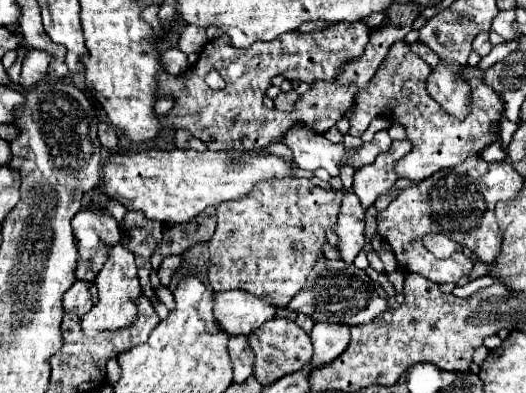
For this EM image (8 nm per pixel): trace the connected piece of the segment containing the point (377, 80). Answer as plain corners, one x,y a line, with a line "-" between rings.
397,41
391,45
387,59
379,65
369,85
357,93
355,109
345,113
345,117
351,119
349,133
355,137
361,137
361,133
369,127
371,119
381,115
379,105
383,103
389,107
387,111
383,111
383,115
405,125
407,137
413,143
413,151
407,157
399,159
399,163
395,163
395,173
401,179
409,179
413,185
421,183
423,179
431,177
443,167
459,165
471,153
481,153
483,147
495,141
495,133
499,127
493,127
493,123
499,121
503,115
503,101
497,97
493,89
481,83
483,71
473,67
465,67
459,71
459,75
465,75
467,83
471,85
473,101
471,101
469,115
465,117
465,121
459,121
455,115
449,115
447,111
443,113
439,103
433,97
429,97
425,89
425,83
431,71
433,69
419,55
415,55
405,41

